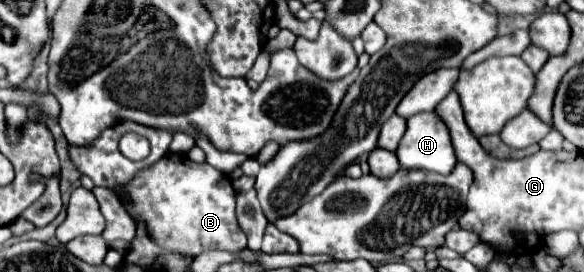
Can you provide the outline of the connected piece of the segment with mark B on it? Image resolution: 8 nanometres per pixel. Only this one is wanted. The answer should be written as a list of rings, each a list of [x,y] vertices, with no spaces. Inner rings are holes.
[[[169,153],[153,167],[143,169],[131,185],[123,187],[133,205],[125,205],[135,221],[145,221],[153,239],[163,249],[185,255],[199,255],[205,249],[239,251],[247,247],[247,237],[237,225],[235,193],[231,179],[209,163],[193,163],[187,155]]]

